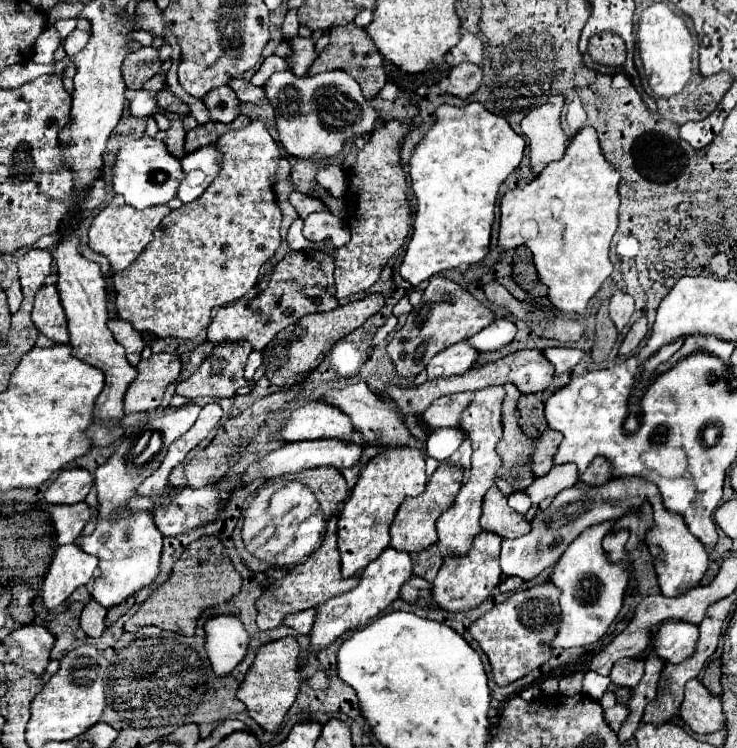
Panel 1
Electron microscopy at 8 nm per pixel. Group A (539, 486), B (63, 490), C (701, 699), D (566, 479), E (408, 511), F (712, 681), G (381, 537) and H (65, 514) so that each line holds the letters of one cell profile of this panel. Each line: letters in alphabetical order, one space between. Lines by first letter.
A D
B
C
E
F
G
H

